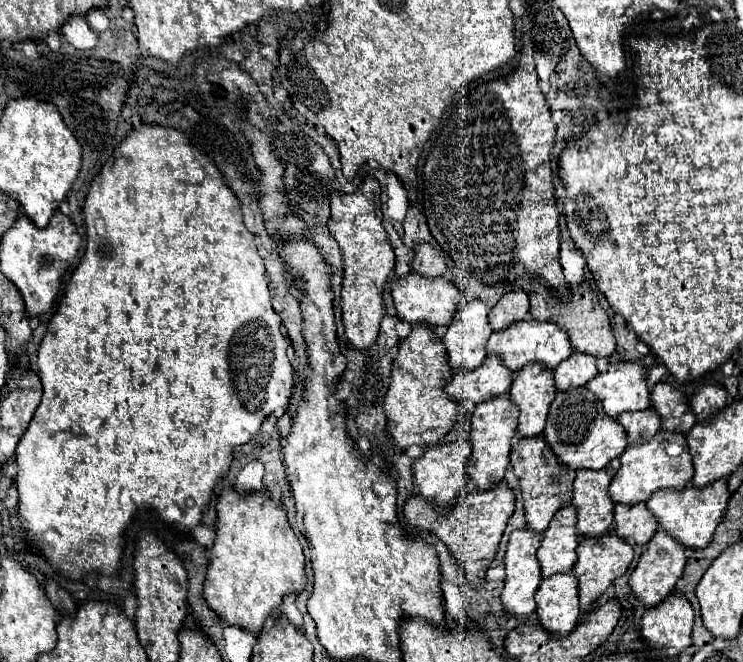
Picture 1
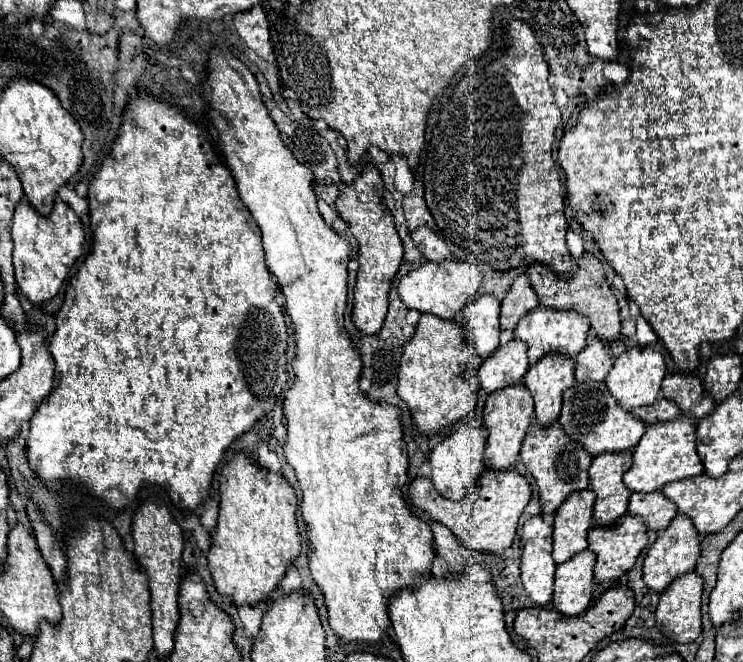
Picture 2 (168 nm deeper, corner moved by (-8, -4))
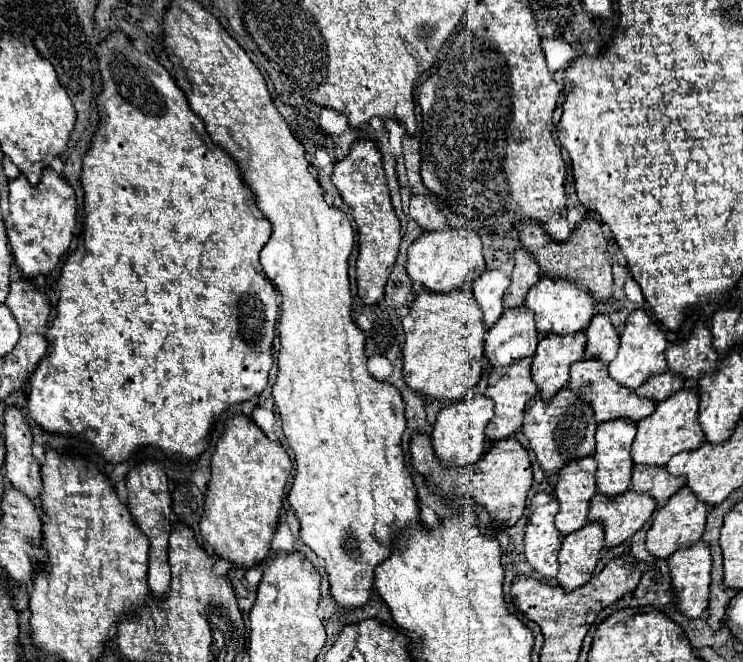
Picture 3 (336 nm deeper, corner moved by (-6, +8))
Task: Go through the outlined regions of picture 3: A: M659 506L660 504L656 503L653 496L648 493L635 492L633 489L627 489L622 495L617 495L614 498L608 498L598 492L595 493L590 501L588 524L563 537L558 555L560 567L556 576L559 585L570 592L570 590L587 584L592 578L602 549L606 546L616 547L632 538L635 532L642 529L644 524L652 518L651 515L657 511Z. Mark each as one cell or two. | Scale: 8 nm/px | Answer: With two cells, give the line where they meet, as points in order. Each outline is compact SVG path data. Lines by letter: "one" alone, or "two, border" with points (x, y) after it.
A: two, border (588, 522), (597, 521), (603, 527), (604, 541), (607, 545)

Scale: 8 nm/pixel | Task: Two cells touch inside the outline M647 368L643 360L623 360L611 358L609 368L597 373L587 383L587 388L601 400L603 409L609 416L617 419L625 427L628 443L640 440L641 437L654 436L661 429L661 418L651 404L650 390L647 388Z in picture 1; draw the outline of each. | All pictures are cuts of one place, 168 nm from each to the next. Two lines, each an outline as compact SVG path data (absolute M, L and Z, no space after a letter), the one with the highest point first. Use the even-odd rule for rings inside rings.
M611 358L609 368L597 373L587 383L587 388L601 400L603 409L609 416L617 419L619 414L627 411L647 410L652 407L650 390L647 388L647 368L643 360L623 360Z
M653 407L647 410L622 412L617 416L617 422L625 427L628 443L640 440L641 437L654 436L661 429L661 418Z

